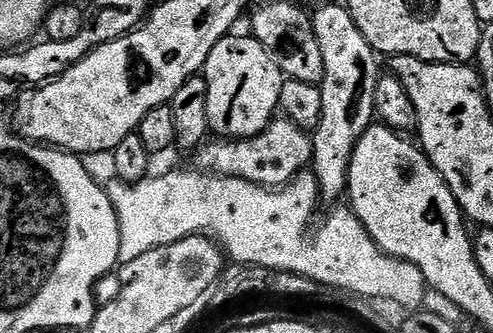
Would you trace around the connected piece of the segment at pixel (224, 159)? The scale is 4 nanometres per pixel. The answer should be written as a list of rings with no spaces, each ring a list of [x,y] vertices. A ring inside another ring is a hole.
[[[280,116],[252,138],[209,141],[200,147],[198,157],[205,166],[201,166],[205,171],[221,178],[237,178],[259,186],[283,188],[309,169],[312,161],[312,140],[309,131]]]

